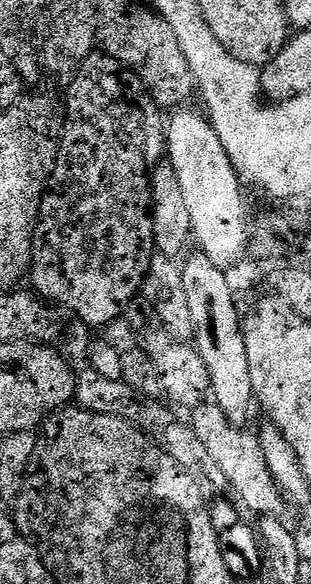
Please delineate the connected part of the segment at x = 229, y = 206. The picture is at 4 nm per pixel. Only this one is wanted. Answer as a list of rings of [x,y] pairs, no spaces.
[[[177,110],[173,115],[168,115],[167,125],[164,129],[167,160],[174,166],[180,190],[180,204],[191,218],[190,228],[196,245],[218,264],[233,262],[237,257],[240,259],[247,246],[245,200],[241,196],[243,187],[237,179],[235,168],[219,140],[219,136],[213,131],[213,125],[204,113],[198,112],[196,114],[193,110]]]

